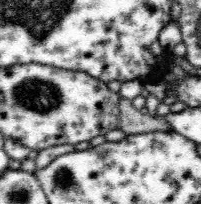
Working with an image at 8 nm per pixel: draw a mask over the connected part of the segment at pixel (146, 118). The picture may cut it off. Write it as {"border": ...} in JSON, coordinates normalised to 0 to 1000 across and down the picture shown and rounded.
{"border":[[[597,471],[587,529],[597,534],[592,632],[622,667],[771,642],[861,642],[811,569],[761,578],[741,559],[701,559],[701,544],[662,520],[657,490],[622,485],[612,471]]]}

